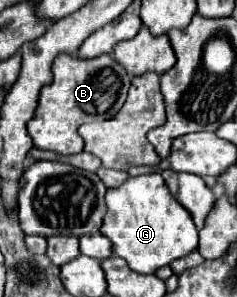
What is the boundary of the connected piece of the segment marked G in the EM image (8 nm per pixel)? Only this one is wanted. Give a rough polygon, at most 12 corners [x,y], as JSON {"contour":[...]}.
{"contour":[[160,173],[108,189],[100,233],[136,273],[198,247]]}

